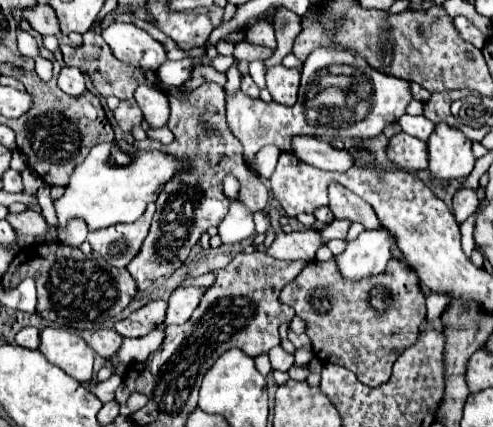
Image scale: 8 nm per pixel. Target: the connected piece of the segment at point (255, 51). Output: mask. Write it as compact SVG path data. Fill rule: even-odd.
M246 40L238 42L236 50L234 50L234 58L236 60L246 60L246 62L266 60L270 56L272 56L272 48L268 48L268 46L256 46L256 44L250 44Z

